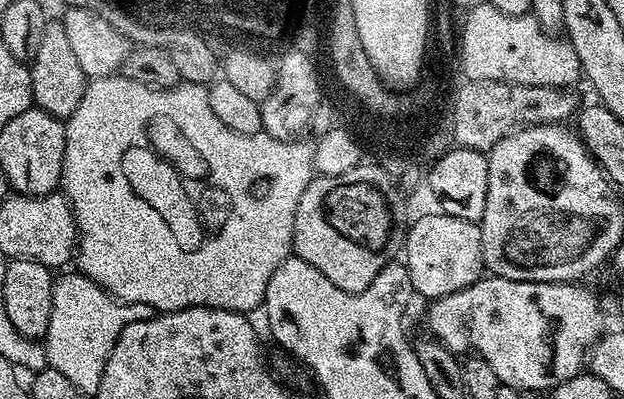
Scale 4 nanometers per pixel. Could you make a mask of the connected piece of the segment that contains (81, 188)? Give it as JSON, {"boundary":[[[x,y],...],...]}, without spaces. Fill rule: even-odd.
{"boundary":[[[124,76],[92,79],[86,85],[79,108],[75,108],[73,115],[65,122],[65,159],[60,189],[77,221],[79,241],[75,251],[76,269],[122,303],[149,305],[155,312],[186,310],[192,306],[238,312],[250,312],[256,306],[258,309],[265,301],[267,284],[275,268],[279,268],[279,264],[290,257],[295,208],[299,208],[299,196],[303,196],[307,184],[315,177],[314,147],[307,143],[305,140],[275,140],[264,132],[231,132],[231,128],[227,128],[223,120],[211,112],[209,92],[204,85],[178,84],[169,89],[156,89]]]}

